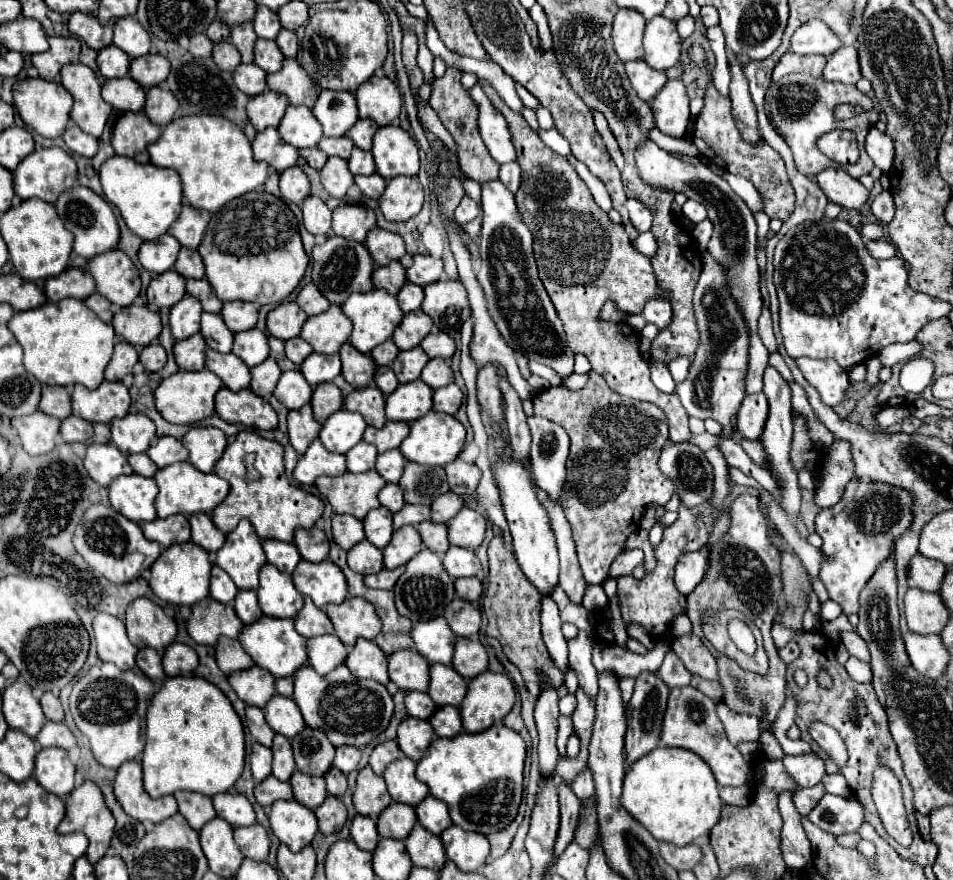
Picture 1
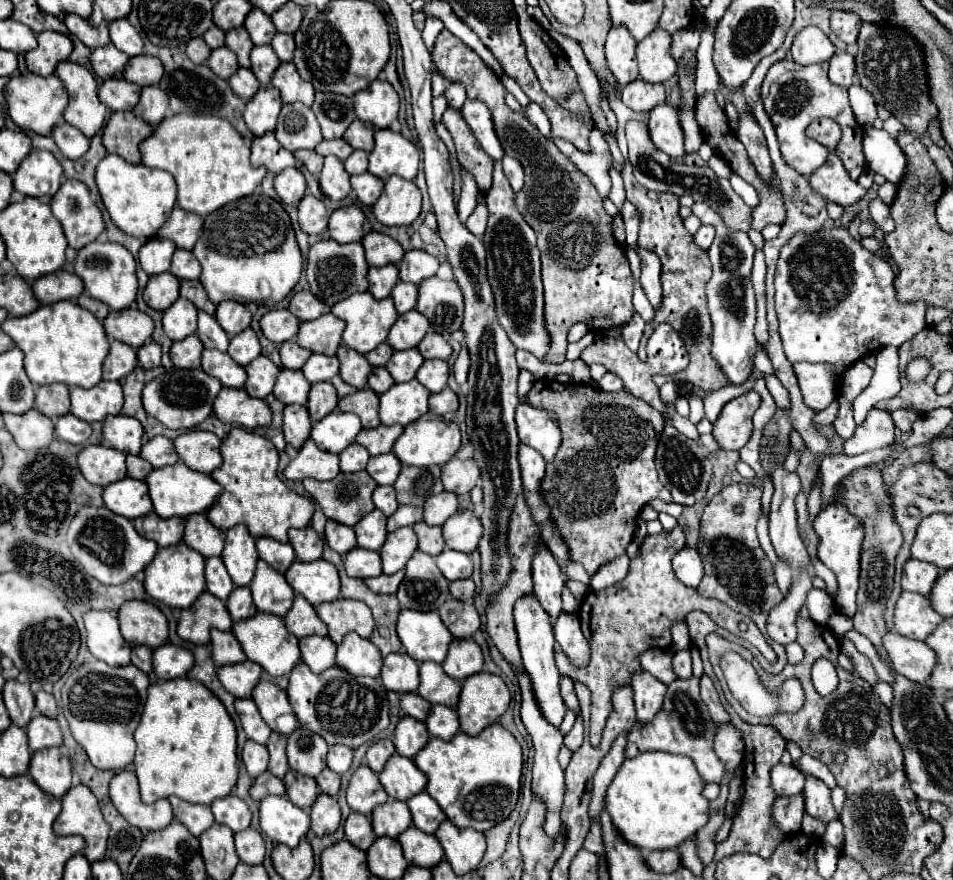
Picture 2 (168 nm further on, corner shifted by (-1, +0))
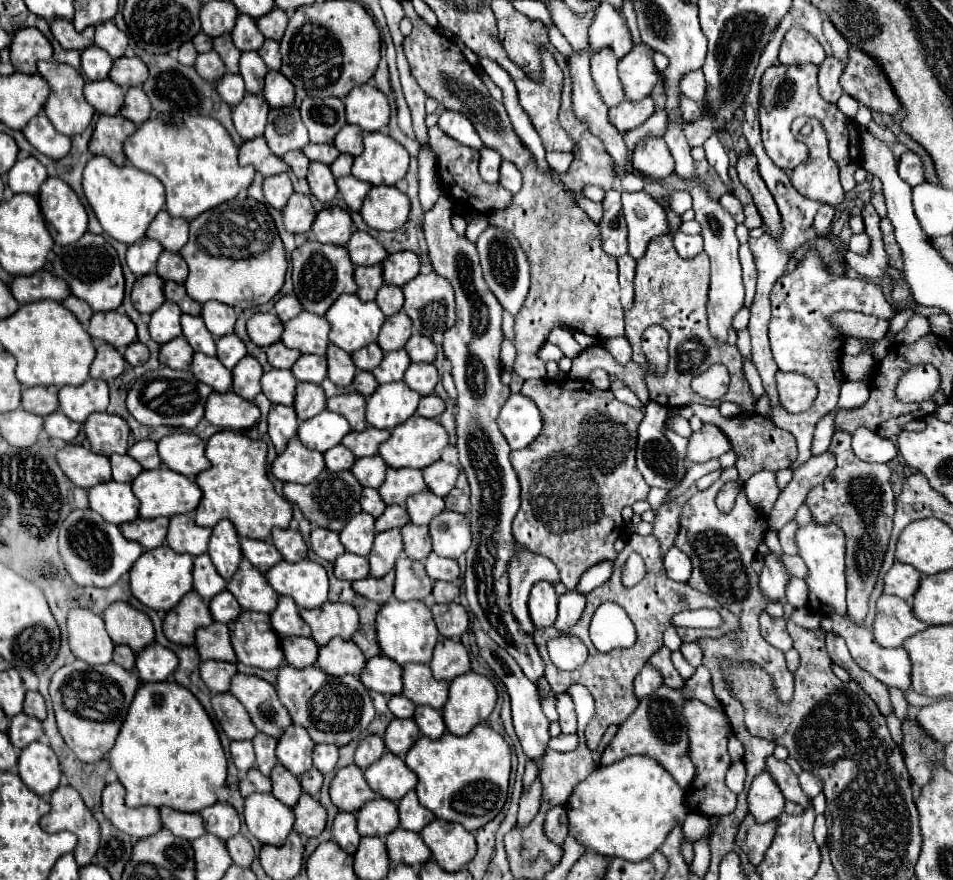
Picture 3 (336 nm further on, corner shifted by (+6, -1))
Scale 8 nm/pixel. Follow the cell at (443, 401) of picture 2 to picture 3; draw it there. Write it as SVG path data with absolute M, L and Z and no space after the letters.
M429 394L429 396L421 398L417 414L425 416L425 418L439 418L443 414L443 410L445 410L443 398L439 398L437 394Z

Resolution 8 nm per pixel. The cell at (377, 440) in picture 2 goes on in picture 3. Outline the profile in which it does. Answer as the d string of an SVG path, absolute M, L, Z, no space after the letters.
M369 426L361 432L349 432L341 440L341 444L347 446L357 458L363 458L363 456L375 456L379 444L385 442L387 438L389 438L389 430L379 430Z

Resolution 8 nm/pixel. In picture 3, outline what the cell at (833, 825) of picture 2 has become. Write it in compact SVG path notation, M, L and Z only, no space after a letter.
M817 816L815 818L815 840L819 846L827 844L827 826L825 826L825 816Z

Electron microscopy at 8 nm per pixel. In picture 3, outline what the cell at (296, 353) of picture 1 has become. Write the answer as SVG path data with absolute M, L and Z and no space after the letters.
M275 342L273 346L267 348L267 360L273 368L291 368L299 356L301 356L299 350L287 348L283 346L283 342Z

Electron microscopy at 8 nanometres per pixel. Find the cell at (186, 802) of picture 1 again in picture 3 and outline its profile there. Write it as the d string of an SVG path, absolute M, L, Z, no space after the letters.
M163 806L161 820L163 820L163 826L169 828L175 836L181 836L187 840L195 840L205 834L203 818L199 812L179 812Z

